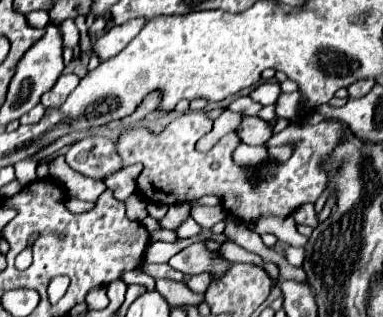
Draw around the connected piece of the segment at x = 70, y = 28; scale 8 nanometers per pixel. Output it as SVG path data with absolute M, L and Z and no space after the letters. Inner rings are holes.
M65 19L63 23L59 23L59 29L61 29L63 45L73 49L73 47L79 43L79 31L77 31L77 27L73 25L73 19Z

